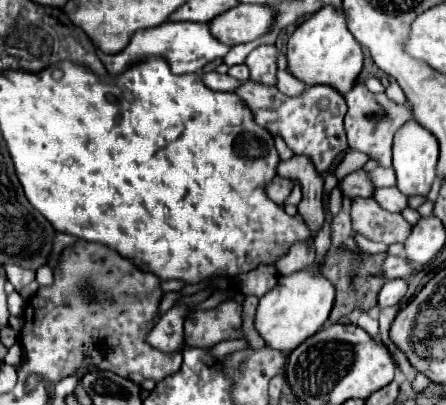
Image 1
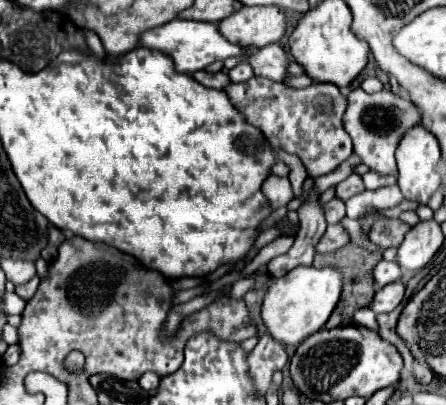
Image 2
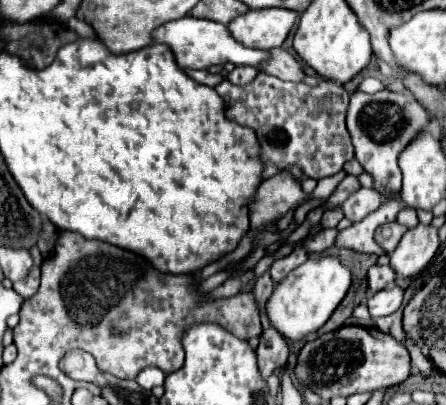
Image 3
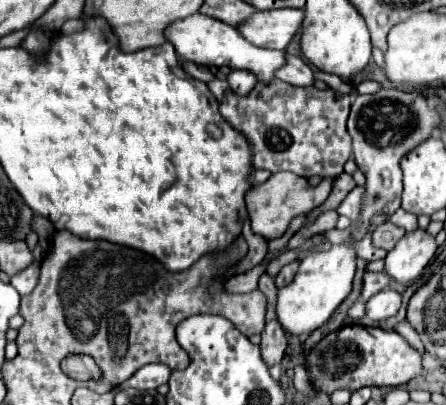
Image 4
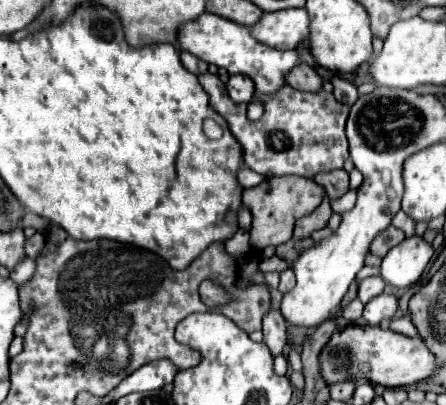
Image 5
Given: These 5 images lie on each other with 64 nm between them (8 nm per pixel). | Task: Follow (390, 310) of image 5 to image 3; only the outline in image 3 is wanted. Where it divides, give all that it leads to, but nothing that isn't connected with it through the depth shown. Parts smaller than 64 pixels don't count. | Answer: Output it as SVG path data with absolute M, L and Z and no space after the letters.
M392 284L392 286L376 292L374 296L370 296L368 310L370 310L372 318L380 318L380 316L388 316L388 314L396 312L402 304L402 296L404 296L404 290L398 284Z

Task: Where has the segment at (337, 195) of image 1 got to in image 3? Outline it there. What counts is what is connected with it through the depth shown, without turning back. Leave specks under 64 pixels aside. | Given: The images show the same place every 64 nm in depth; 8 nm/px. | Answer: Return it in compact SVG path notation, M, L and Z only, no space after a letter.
M338 206L338 208L326 208L320 224L322 224L324 228L336 228L336 224L338 224L342 218L344 218L344 212L342 212L340 206Z

